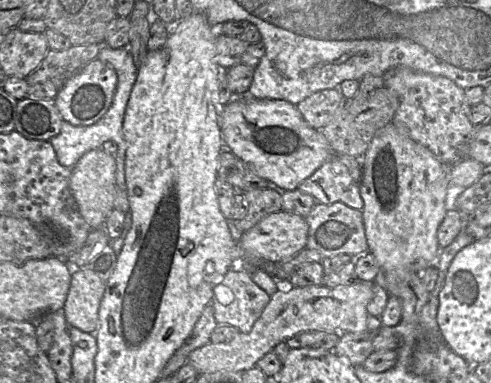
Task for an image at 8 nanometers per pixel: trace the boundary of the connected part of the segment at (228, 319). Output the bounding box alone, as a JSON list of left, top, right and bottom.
[210,270,271,333]

